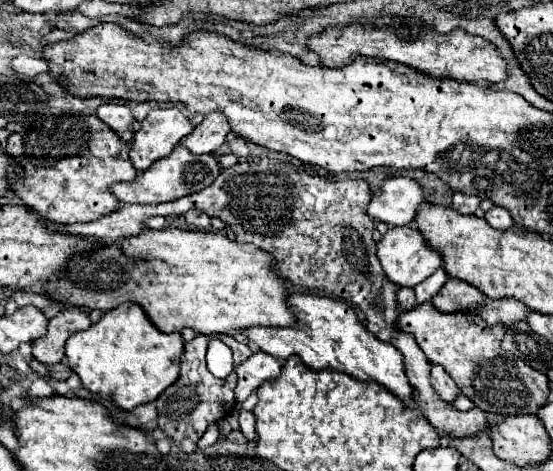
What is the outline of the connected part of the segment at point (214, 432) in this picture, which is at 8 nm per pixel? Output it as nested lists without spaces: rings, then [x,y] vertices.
[[[210,424],[210,426],[208,426],[208,430],[204,432],[204,436],[200,438],[198,448],[200,448],[200,450],[204,450],[204,448],[208,448],[210,444],[214,444],[218,438],[220,438],[220,434],[218,434],[218,426],[216,426],[216,424]]]

